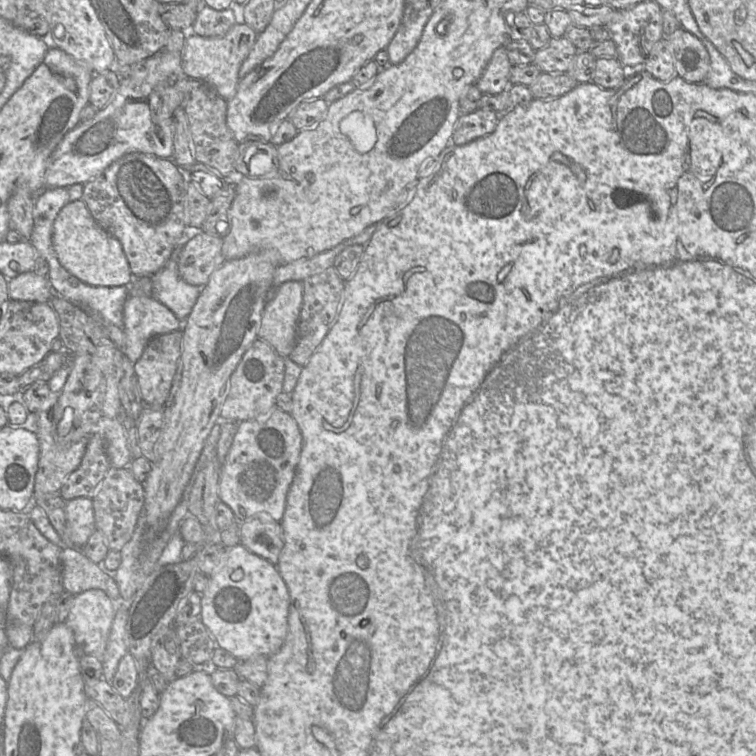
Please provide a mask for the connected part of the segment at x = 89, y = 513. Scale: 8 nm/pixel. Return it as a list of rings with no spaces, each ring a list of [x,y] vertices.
[[[80,497],[66,501],[65,513],[71,544],[82,548],[96,531],[92,500]]]

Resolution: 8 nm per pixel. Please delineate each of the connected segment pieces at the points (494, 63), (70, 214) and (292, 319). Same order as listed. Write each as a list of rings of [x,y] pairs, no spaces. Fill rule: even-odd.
[[[504,47],[497,48],[476,81],[476,87],[484,95],[496,95],[511,85],[509,76],[512,64]]]
[[[83,200],[70,201],[59,211],[53,225],[53,246],[59,263],[91,286],[130,286],[134,279],[121,243],[91,216]]]
[[[299,281],[273,287],[267,299],[258,339],[266,341],[282,357],[288,357],[294,348],[302,301],[303,285]]]

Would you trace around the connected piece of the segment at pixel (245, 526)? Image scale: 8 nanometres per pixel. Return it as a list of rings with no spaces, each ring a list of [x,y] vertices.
[[[254,516],[239,522],[240,543],[251,553],[276,565],[285,545],[281,522]]]

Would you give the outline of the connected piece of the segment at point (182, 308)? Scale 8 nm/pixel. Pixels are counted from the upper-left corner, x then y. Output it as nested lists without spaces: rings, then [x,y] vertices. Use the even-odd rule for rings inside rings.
[[[177,242],[176,248],[170,260],[164,267],[162,267],[159,271],[151,276],[151,282],[153,297],[155,297],[159,302],[165,305],[183,325],[183,323],[186,321],[189,314],[191,313],[200,295],[202,287],[190,285],[180,277],[178,269],[178,256],[181,248],[182,247],[179,247]]]

